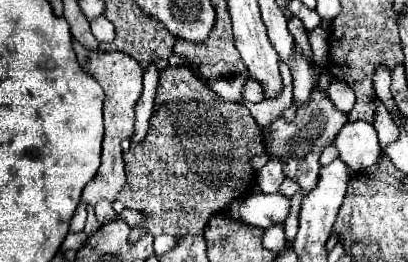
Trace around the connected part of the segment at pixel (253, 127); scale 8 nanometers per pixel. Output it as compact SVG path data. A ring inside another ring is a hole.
M183 67L163 69L159 73L149 133L145 141L131 145L131 149L123 153L127 183L117 199L123 207L145 215L143 225L131 231L129 243L137 243L145 233L153 237L161 233L175 237L203 235L213 213L221 211L229 201L239 201L253 193L255 179L249 163L253 155L263 155L261 129L245 105L217 99L195 73ZM199 103L205 113L195 117L193 109ZM201 123L203 127L197 129ZM237 169L245 171L249 179L237 183Z

